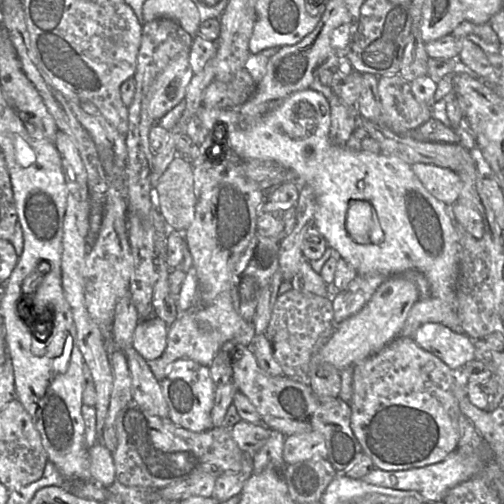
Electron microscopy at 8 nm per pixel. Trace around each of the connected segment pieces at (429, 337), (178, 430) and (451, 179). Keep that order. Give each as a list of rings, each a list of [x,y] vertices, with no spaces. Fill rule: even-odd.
[[[427,322],[422,324],[414,332],[412,338],[422,349],[437,356],[454,371],[459,371],[467,362],[475,359],[473,340],[465,333],[455,332],[441,323]]]
[[[132,399],[120,411],[116,420],[117,447],[113,453],[116,480],[126,486],[161,488],[199,473],[211,473],[218,478],[226,471],[238,470],[244,452],[234,441],[231,433],[231,427],[226,425],[201,432],[190,431],[176,425],[170,418],[151,414]]]
[[[425,163],[413,164],[411,169],[424,187],[439,201],[449,207],[457,201],[462,182],[455,171]]]

